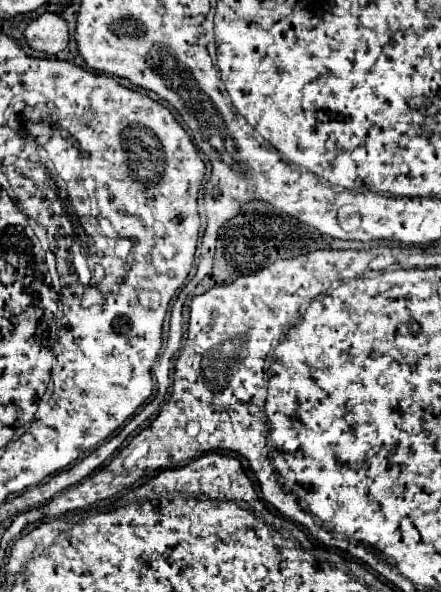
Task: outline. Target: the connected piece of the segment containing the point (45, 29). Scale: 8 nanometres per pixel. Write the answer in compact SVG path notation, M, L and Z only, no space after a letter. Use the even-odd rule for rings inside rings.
M42 13L26 27L28 43L48 55L56 55L68 47L68 23L58 13Z

